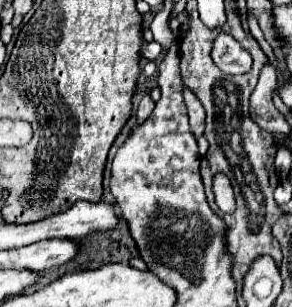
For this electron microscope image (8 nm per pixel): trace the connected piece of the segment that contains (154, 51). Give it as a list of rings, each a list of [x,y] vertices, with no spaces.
[[[151,41],[151,44],[145,44],[141,49],[141,57],[148,61],[156,60],[163,52],[162,46],[156,41]]]

